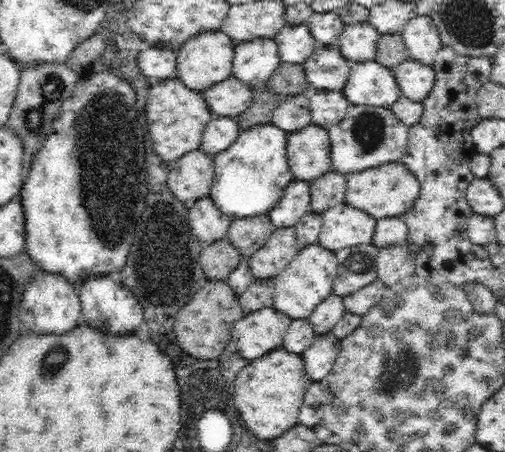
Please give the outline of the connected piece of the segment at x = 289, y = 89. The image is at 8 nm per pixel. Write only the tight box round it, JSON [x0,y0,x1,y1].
[265,61,311,97]

